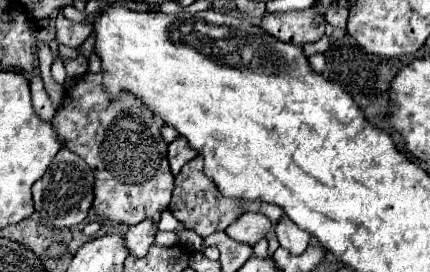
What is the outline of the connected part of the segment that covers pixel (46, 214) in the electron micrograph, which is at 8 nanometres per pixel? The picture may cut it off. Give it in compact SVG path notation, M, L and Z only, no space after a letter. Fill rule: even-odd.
M60 150L52 160L48 172L32 186L34 208L40 214L44 224L52 224L56 228L62 226L78 226L86 220L92 200L94 200L94 174L88 164L70 150Z

